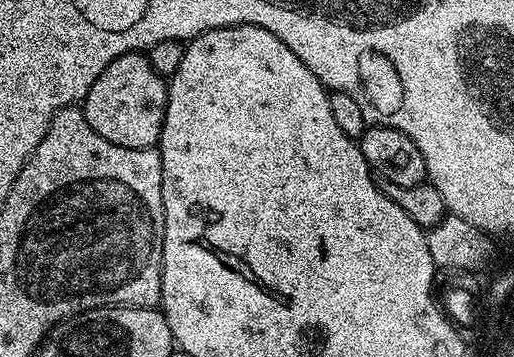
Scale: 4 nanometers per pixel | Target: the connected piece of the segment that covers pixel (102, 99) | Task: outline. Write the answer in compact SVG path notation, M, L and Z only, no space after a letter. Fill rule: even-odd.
M146 53L122 54L93 80L93 88L89 88L87 97L81 103L81 109L89 120L93 132L105 136L113 144L121 144L121 148L141 148L149 150L158 147L161 128L167 111L168 83L151 67Z

